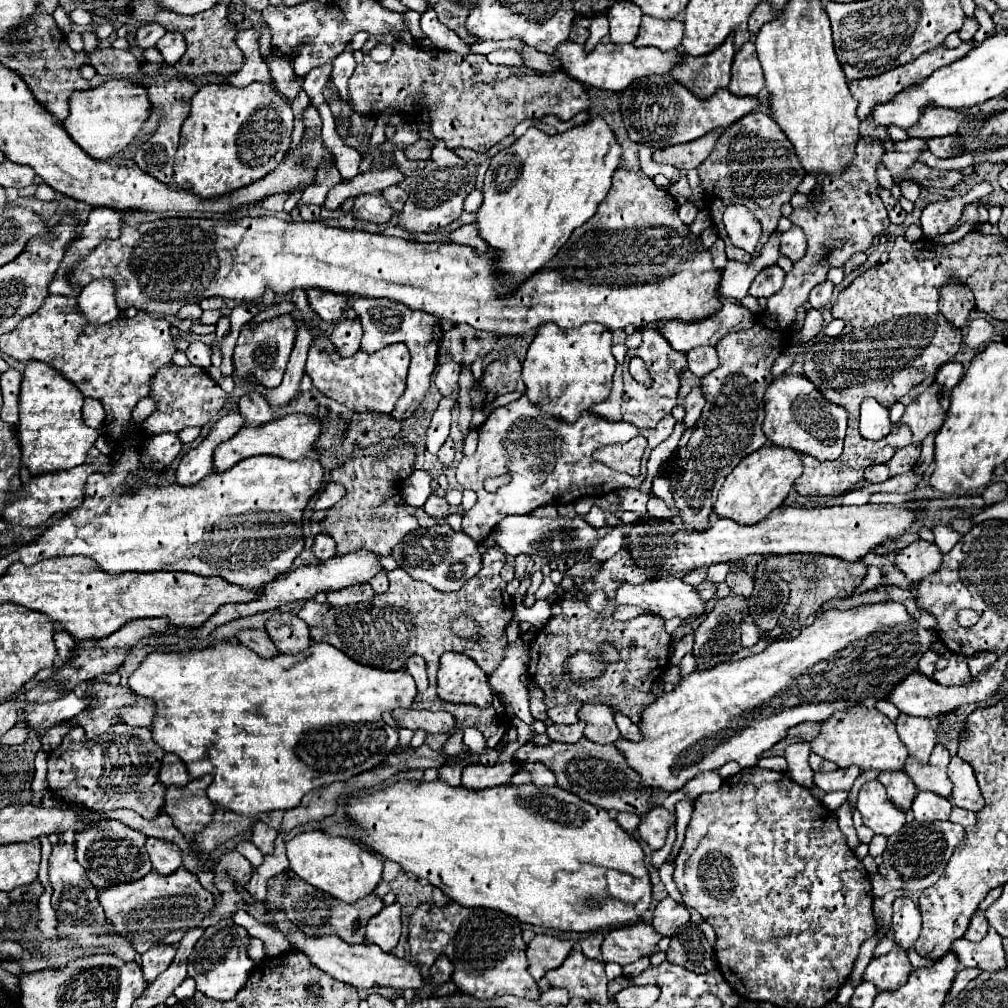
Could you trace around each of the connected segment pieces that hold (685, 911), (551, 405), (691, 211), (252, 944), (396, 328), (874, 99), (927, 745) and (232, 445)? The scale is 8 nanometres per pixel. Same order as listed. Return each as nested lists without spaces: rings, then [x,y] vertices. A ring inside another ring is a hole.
[[[663,898],[653,912],[653,928],[661,936],[673,936],[677,928],[689,922],[689,908],[677,904],[673,898]]]
[[[557,324],[539,326],[523,362],[527,398],[551,416],[575,422],[583,410],[603,402],[611,392],[611,378],[617,366],[611,346],[611,332],[601,324],[583,324],[575,330],[561,330]]]
[[[687,202],[687,204],[683,204],[683,206],[679,206],[679,218],[685,222],[685,224],[691,224],[693,220],[695,220],[695,216],[697,216],[697,208],[691,204],[691,202]]]
[[[251,938],[249,940],[249,958],[253,958],[253,962],[261,962],[265,958],[263,942],[259,938]]]
[[[357,298],[353,302],[353,310],[357,312],[361,324],[363,324],[363,340],[361,340],[361,350],[363,352],[377,352],[389,344],[395,342],[403,342],[409,348],[411,354],[411,366],[409,366],[409,378],[407,378],[407,388],[405,394],[399,398],[395,410],[391,412],[391,416],[395,420],[405,420],[409,416],[413,416],[429,386],[431,386],[431,374],[437,366],[437,350],[439,350],[439,340],[443,338],[443,330],[441,324],[435,316],[421,312],[421,310],[411,310],[409,306],[401,304],[401,302],[393,302],[387,298]]]
[[[963,42],[963,44],[961,44],[959,48],[955,48],[955,50],[947,50],[947,48],[939,46],[937,50],[927,52],[927,54],[921,54],[917,60],[913,60],[913,62],[905,64],[905,66],[899,66],[899,68],[895,68],[895,70],[889,70],[889,72],[885,72],[885,74],[879,74],[877,78],[861,78],[861,80],[857,80],[857,82],[849,82],[849,90],[851,90],[853,98],[859,102],[859,104],[857,104],[857,116],[859,116],[859,120],[861,120],[861,122],[867,120],[869,114],[873,112],[873,106],[879,106],[881,102],[889,102],[889,98],[893,98],[893,94],[899,94],[901,90],[905,90],[905,88],[909,88],[909,86],[913,86],[913,84],[917,84],[917,82],[923,82],[929,74],[933,74],[933,70],[939,70],[941,66],[947,66],[947,64],[963,58],[973,46],[975,46],[973,42]]]
[[[899,714],[895,724],[897,724],[897,734],[903,740],[903,744],[907,746],[909,754],[913,754],[921,764],[925,764],[929,760],[933,746],[937,744],[931,722],[925,718]]]
[[[289,414],[287,418],[269,422],[265,426],[245,426],[241,428],[233,438],[229,438],[227,442],[223,442],[221,446],[217,446],[215,454],[213,454],[213,466],[215,472],[223,472],[229,470],[231,466],[235,466],[237,462],[251,458],[251,456],[259,456],[259,454],[269,454],[269,456],[281,456],[287,460],[299,460],[311,454],[313,442],[319,438],[321,434],[321,424],[317,418],[307,418],[303,414]]]

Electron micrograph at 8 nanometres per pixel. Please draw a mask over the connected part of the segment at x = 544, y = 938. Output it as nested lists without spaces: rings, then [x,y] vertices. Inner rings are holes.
[[[537,934],[531,944],[527,946],[527,960],[529,960],[529,974],[539,984],[541,992],[549,990],[549,982],[545,980],[545,972],[559,968],[563,960],[569,956],[575,940],[563,940],[547,934]]]

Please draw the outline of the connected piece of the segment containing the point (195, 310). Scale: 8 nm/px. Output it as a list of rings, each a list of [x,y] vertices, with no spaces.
[[[185,304],[185,306],[177,312],[177,318],[179,318],[179,320],[199,320],[201,314],[203,314],[203,310],[201,310],[199,304]]]

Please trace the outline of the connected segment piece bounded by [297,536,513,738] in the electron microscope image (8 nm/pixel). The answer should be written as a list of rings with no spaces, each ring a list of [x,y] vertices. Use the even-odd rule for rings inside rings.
[[[491,536],[485,542],[489,548],[483,554],[481,570],[471,580],[467,580],[465,586],[457,592],[439,592],[425,582],[413,580],[405,570],[395,568],[389,576],[389,590],[385,594],[375,596],[369,602],[333,608],[329,604],[323,606],[315,600],[307,600],[307,604],[303,604],[297,616],[307,622],[313,642],[327,642],[351,660],[371,668],[387,670],[387,666],[401,666],[401,662],[407,660],[411,654],[423,656],[427,666],[434,666],[434,672],[429,672],[428,675],[429,688],[425,692],[417,693],[411,708],[451,712],[457,724],[461,722],[463,726],[477,726],[485,738],[501,738],[501,732],[505,734],[505,724],[499,722],[493,706],[481,710],[471,704],[448,703],[441,700],[436,693],[437,666],[441,654],[445,652],[469,654],[469,658],[473,658],[475,662],[491,664],[491,670],[501,662],[507,638],[505,630],[513,620],[513,598],[505,592],[505,580],[499,576],[501,566],[505,564],[505,554],[499,548],[495,548]],[[457,614],[467,614],[475,618],[481,626],[487,626],[489,640],[465,642],[457,638],[451,632],[451,618]]]

